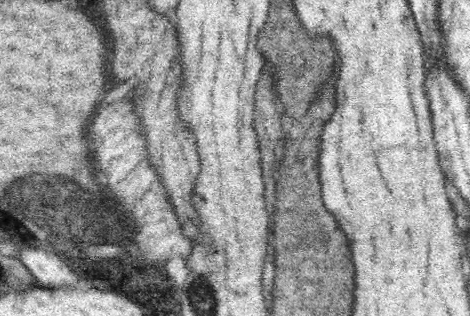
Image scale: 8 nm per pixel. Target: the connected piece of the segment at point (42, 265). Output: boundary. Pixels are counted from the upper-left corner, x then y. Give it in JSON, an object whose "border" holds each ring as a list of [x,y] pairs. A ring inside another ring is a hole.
{"border":[[[45,245],[39,248],[19,250],[18,259],[29,269],[38,285],[44,288],[64,285],[80,288],[79,273],[75,273],[67,261],[59,256],[59,253],[49,251]]]}

